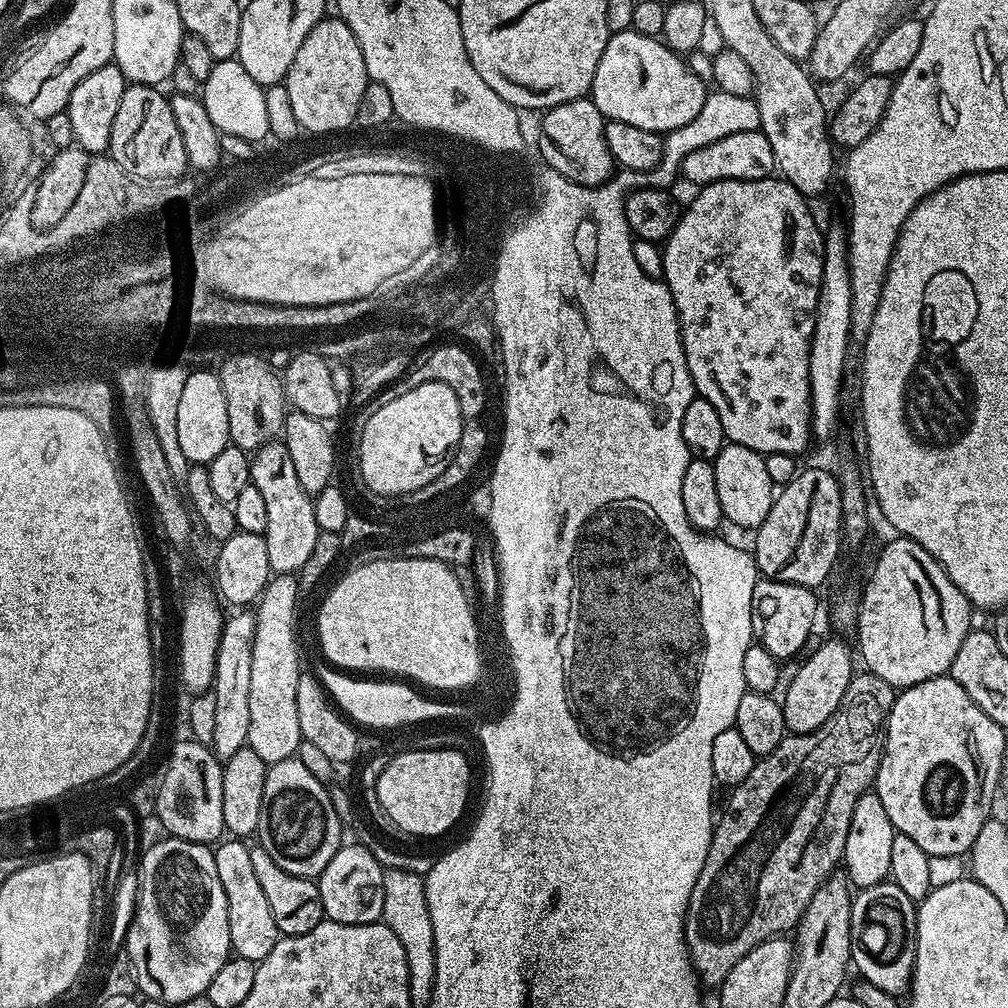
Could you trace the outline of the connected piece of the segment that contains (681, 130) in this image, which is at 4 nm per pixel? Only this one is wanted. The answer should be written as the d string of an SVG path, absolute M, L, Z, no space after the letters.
M719 90L709 93L703 102L702 110L686 125L674 129L667 133L663 139L663 155L659 165L649 171L643 177L645 187L654 187L661 190L670 188L670 184L678 178L679 170L683 161L690 153L702 149L724 137L734 135L744 131L754 131L759 129L761 115L758 113L758 106L753 97L726 94Z

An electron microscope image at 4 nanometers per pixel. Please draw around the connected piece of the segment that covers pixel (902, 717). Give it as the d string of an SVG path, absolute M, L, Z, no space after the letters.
M948 674L903 689L887 715L886 729L887 743L874 793L882 802L893 829L914 838L930 858L963 857L971 853L982 826L992 814L992 801L996 798L996 787L1004 769L1005 729L994 723Z

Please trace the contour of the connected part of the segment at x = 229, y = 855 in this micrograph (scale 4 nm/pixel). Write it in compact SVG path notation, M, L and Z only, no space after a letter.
M240 838L221 839L214 848L218 878L222 882L222 890L226 890L232 952L259 962L270 954L270 950L274 950L282 937L274 922L274 914L270 914L270 902L266 902L266 894L262 894L262 885L258 883L258 878L254 878L254 865L250 862L248 850L249 845Z

